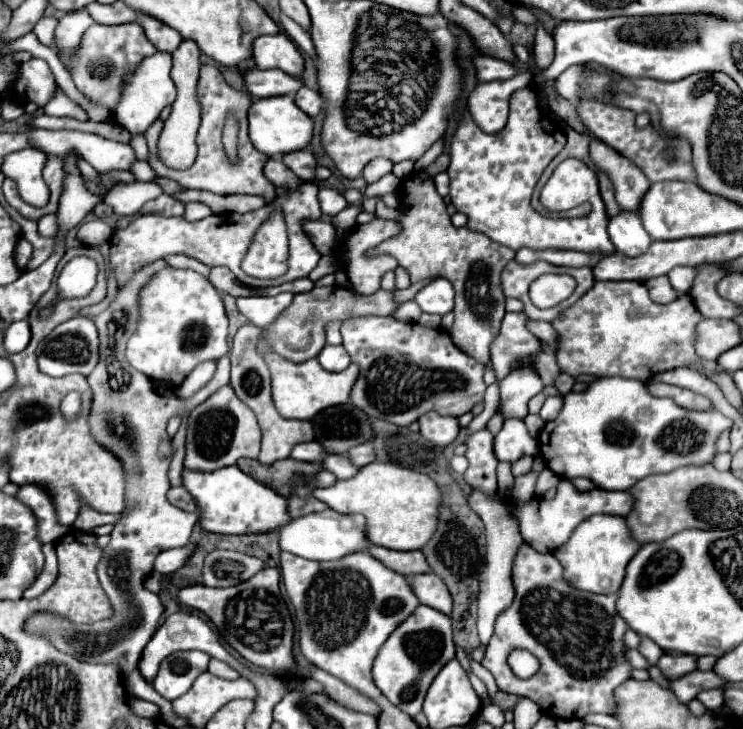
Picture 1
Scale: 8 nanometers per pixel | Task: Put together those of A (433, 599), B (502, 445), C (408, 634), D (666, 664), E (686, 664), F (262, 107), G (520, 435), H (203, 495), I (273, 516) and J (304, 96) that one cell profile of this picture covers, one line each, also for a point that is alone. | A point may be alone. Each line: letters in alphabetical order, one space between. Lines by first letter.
A
B G
C
D E
F
H I
J

